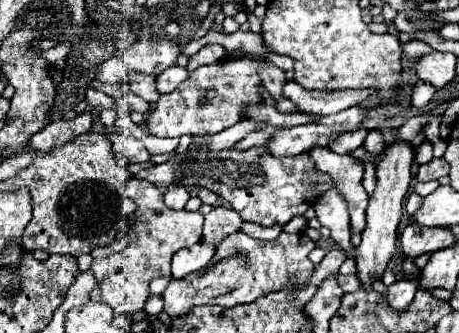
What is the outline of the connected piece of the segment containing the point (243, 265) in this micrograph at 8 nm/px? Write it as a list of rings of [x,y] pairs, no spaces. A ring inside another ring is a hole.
[[[234,233],[216,247],[216,255],[212,261],[218,261],[218,263],[190,274],[190,283],[194,283],[192,289],[182,289],[184,281],[176,281],[176,279],[168,285],[168,289],[162,295],[164,311],[170,317],[178,317],[178,315],[186,315],[194,305],[220,305],[228,309],[228,307],[256,301],[256,295],[262,297],[268,293],[280,291],[282,287],[286,289],[288,283],[292,281],[298,281],[298,291],[300,291],[304,283],[310,281],[310,275],[314,275],[314,263],[308,259],[308,253],[314,247],[316,243],[308,239],[304,233],[294,233],[294,235],[280,233],[280,237],[274,241],[252,239],[244,233]]]

